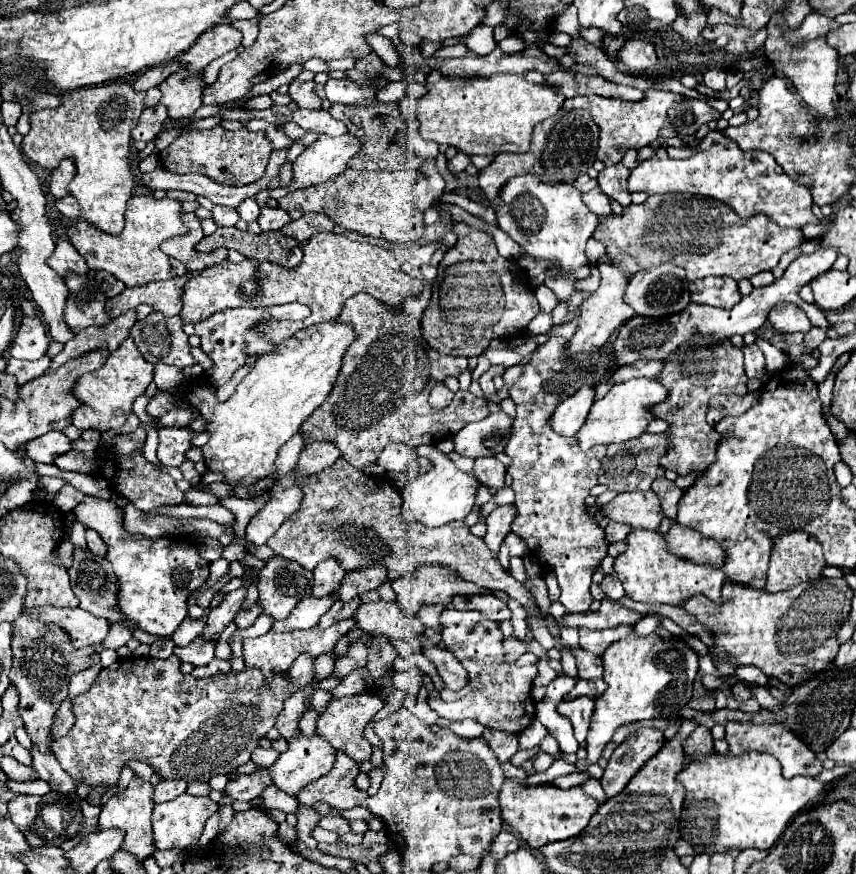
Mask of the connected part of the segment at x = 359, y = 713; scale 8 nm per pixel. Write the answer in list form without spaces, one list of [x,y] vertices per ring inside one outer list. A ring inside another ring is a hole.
[[[356,694],[356,696],[344,696],[344,698],[334,698],[326,712],[320,716],[316,724],[316,732],[324,736],[334,750],[346,752],[350,758],[356,762],[368,760],[372,756],[372,746],[364,740],[364,726],[376,716],[378,710],[384,708],[384,702],[380,700],[378,694]]]

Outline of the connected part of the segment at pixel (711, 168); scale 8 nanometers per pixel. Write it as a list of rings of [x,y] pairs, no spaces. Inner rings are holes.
[[[708,132],[706,138],[700,142],[698,152],[686,160],[676,160],[670,158],[666,148],[658,148],[656,154],[644,162],[640,162],[640,166],[636,166],[630,172],[628,178],[628,190],[634,192],[644,192],[648,196],[654,194],[670,194],[670,192],[688,192],[688,194],[700,194],[700,196],[710,196],[716,200],[722,200],[724,204],[728,204],[730,208],[734,208],[740,216],[752,216],[752,214],[766,214],[768,218],[772,218],[778,226],[782,228],[804,228],[808,222],[818,224],[820,220],[812,214],[812,196],[810,190],[792,182],[784,170],[780,170],[780,166],[776,166],[776,160],[770,154],[764,154],[760,150],[740,150],[738,146],[732,146],[732,142],[728,142],[728,138],[724,138],[722,132]]]

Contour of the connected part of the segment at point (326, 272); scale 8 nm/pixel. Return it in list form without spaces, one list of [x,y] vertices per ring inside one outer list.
[[[318,232],[314,234],[304,246],[304,258],[296,268],[284,268],[274,262],[262,262],[258,266],[260,290],[252,298],[252,306],[274,306],[286,302],[300,302],[310,306],[312,314],[300,322],[302,328],[312,324],[336,320],[340,314],[344,300],[358,292],[368,292],[376,300],[386,302],[392,308],[400,308],[402,302],[412,296],[420,294],[424,282],[414,278],[402,270],[402,264],[408,260],[408,248],[380,248],[366,242],[356,242],[336,232]]]

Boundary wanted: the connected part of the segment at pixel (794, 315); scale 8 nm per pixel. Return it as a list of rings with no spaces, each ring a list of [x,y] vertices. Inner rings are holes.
[[[780,302],[772,308],[772,312],[768,314],[770,324],[774,324],[778,330],[784,332],[808,332],[812,328],[808,316],[804,314],[802,308],[798,308],[796,304],[788,304],[788,302]]]

